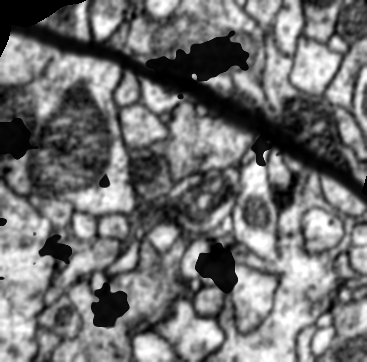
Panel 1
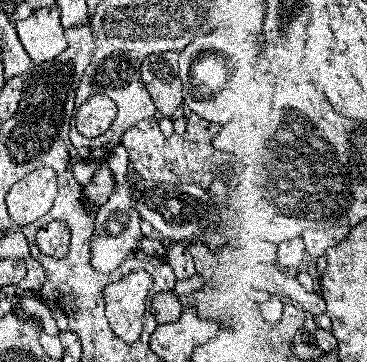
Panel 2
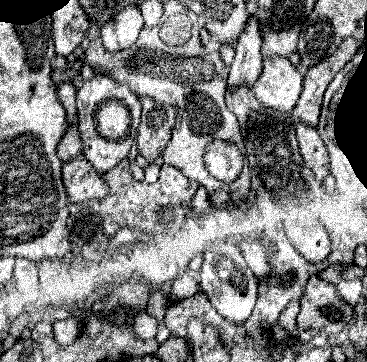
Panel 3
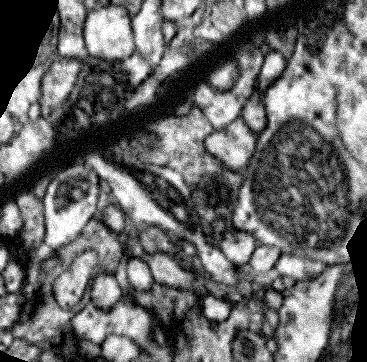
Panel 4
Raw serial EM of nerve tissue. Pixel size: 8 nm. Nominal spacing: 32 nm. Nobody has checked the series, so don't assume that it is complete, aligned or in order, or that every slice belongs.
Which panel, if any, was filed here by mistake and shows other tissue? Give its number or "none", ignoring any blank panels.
none

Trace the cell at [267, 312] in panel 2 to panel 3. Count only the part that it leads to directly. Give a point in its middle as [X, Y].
[65, 332]

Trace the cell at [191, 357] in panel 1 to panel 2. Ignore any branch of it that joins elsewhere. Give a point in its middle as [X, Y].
[174, 343]

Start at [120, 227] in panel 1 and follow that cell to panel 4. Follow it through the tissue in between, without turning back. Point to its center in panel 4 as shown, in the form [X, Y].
[236, 246]

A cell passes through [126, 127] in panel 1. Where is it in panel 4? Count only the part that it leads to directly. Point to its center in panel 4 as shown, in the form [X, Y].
[230, 149]

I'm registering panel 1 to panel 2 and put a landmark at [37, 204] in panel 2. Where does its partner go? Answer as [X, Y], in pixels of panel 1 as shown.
[339, 195]

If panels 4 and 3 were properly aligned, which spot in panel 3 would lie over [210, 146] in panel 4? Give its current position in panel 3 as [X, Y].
[100, 191]

